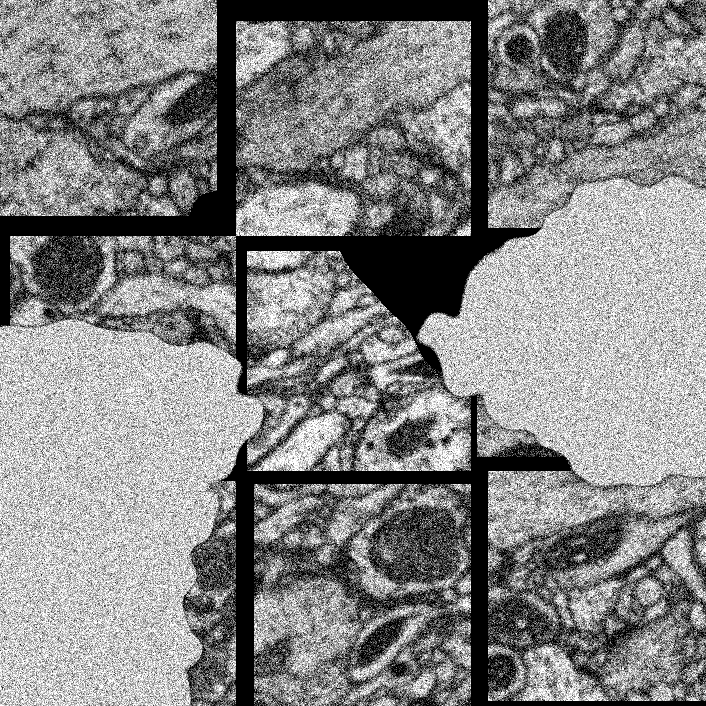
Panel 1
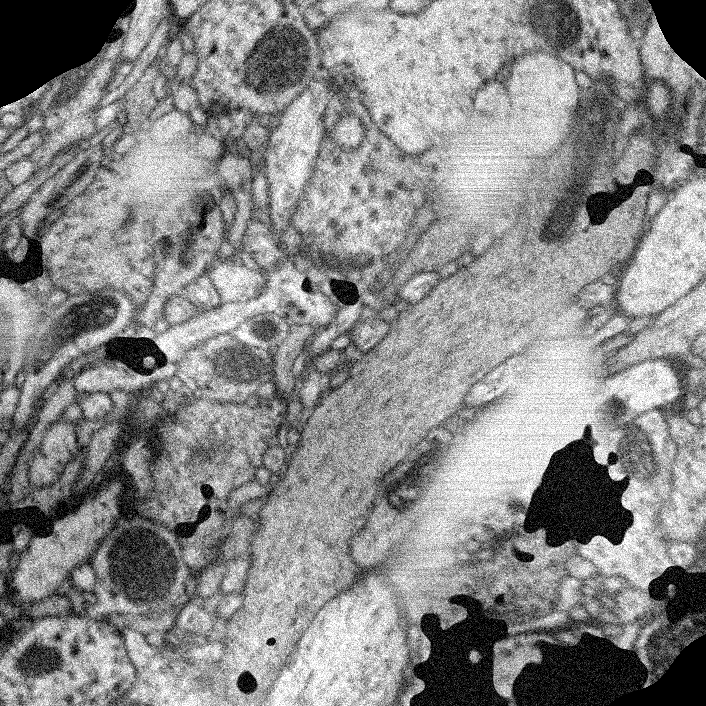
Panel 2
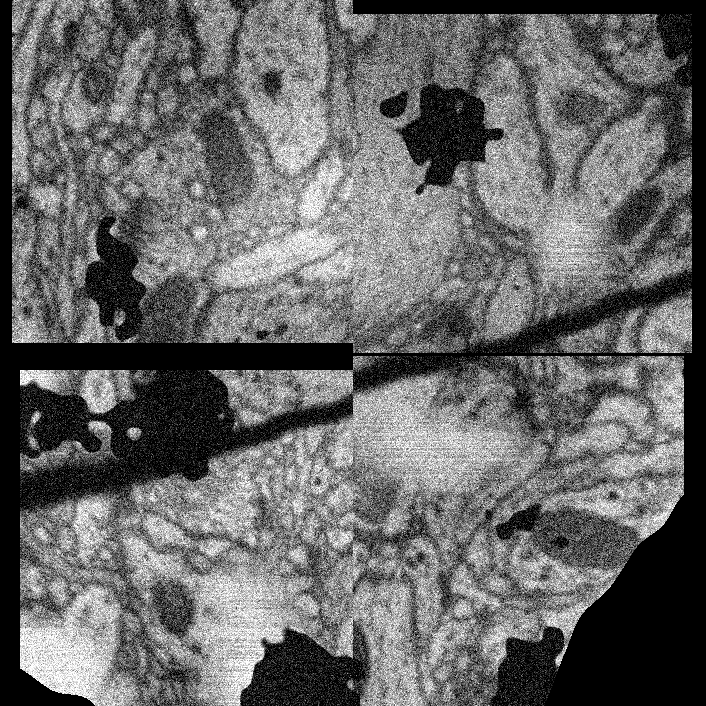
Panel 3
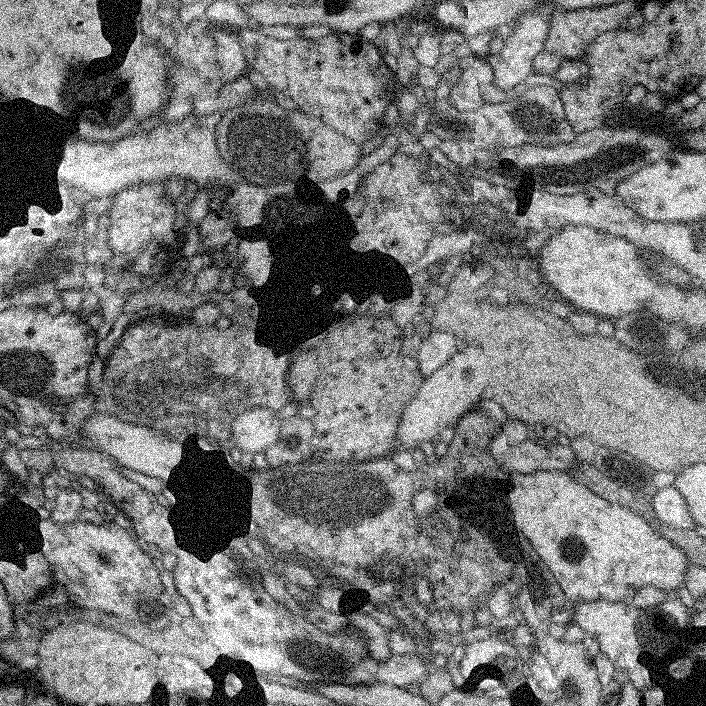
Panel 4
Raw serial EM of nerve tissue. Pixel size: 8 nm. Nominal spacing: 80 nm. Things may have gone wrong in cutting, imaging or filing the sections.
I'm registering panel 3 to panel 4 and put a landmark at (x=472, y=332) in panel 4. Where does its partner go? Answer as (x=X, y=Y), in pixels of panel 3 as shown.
(x=359, y=261)

